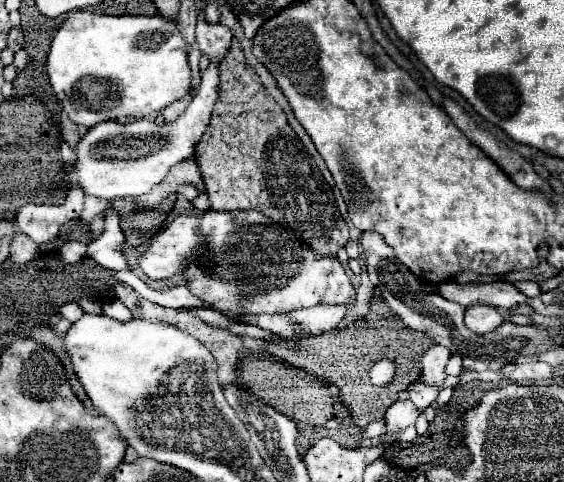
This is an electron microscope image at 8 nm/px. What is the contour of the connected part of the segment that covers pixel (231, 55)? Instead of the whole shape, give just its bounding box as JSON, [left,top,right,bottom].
[194,41,350,257]

